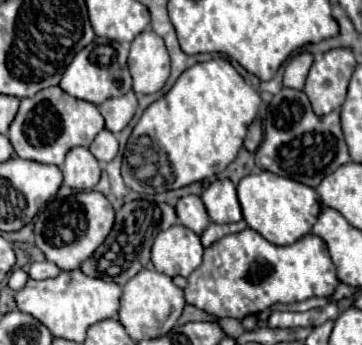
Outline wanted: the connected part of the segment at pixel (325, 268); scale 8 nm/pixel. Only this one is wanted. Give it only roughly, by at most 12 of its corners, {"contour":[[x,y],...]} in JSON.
{"contour":[[253,229],[205,249],[185,301],[221,319],[331,299],[327,245]]}

